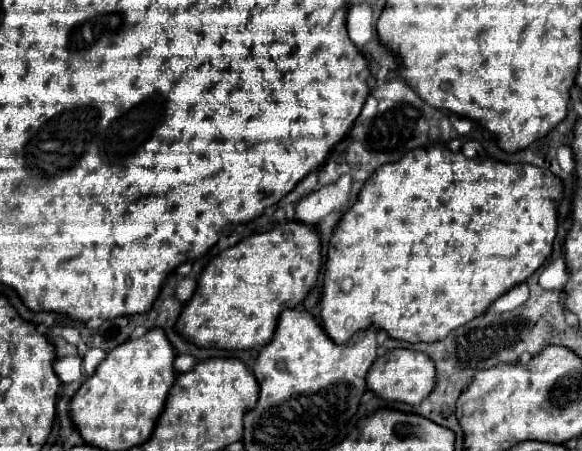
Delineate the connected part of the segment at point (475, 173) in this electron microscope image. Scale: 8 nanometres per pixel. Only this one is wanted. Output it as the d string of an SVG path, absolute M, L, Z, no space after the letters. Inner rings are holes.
M442 143L432 147L418 147L416 151L408 151L400 161L382 165L364 185L358 195L358 201L342 215L328 247L328 263L326 263L326 277L324 277L324 293L322 293L322 313L324 327L328 327L328 335L338 343L346 343L356 331L376 327L388 331L390 337L416 343L416 341L436 341L444 339L456 327L476 319L482 315L498 297L502 297L512 287L524 283L552 253L552 243L558 229L558 203L564 197L562 179L556 177L552 171L534 167L528 163L500 163L492 157L488 159L468 159L462 151L450 151Z

